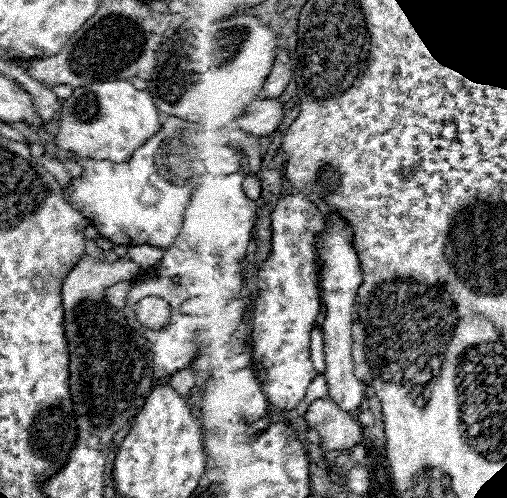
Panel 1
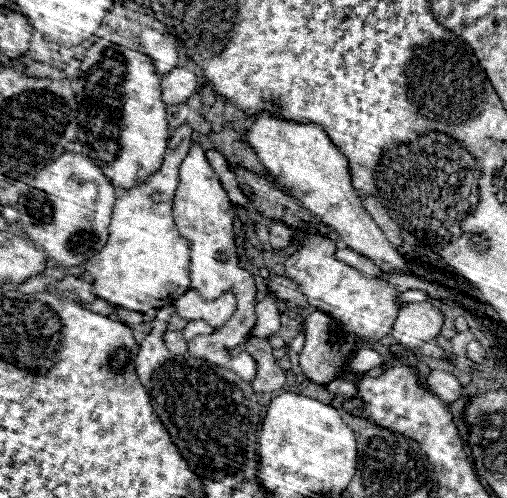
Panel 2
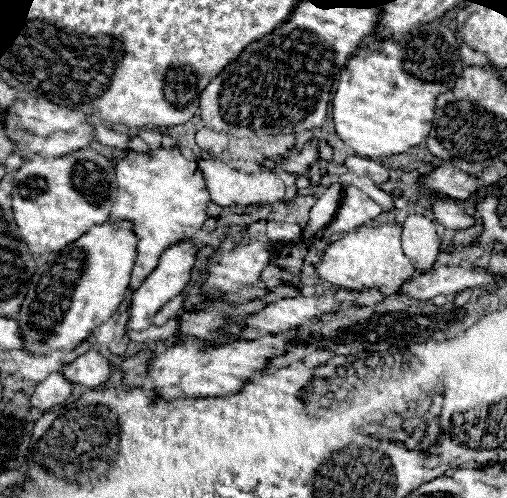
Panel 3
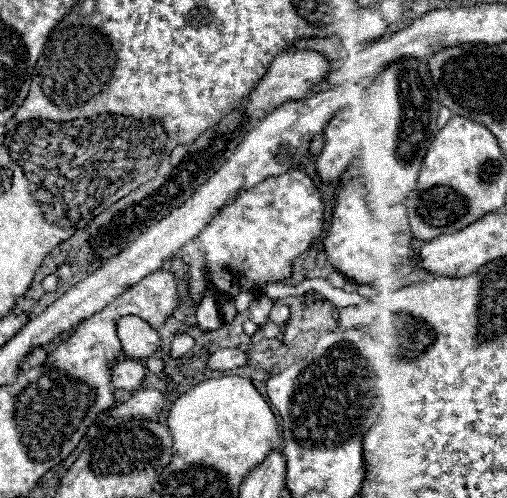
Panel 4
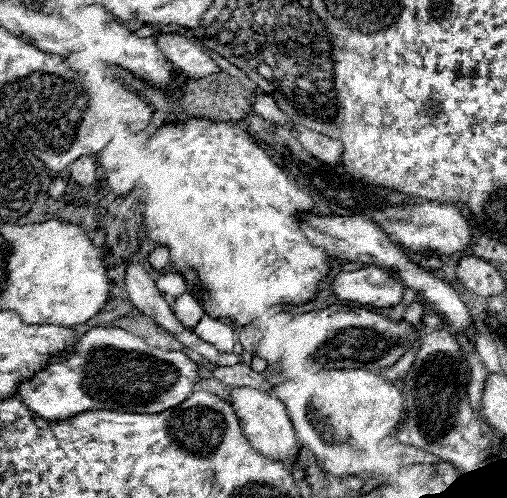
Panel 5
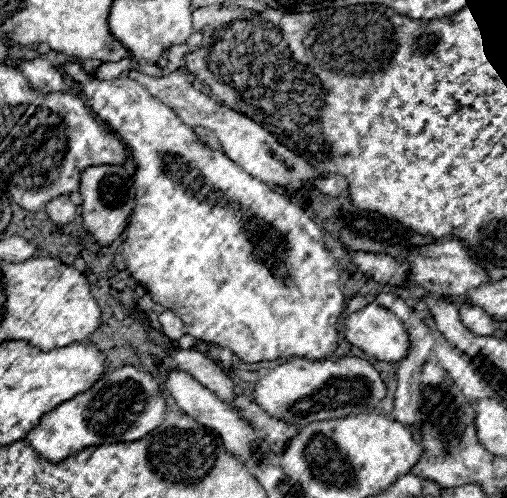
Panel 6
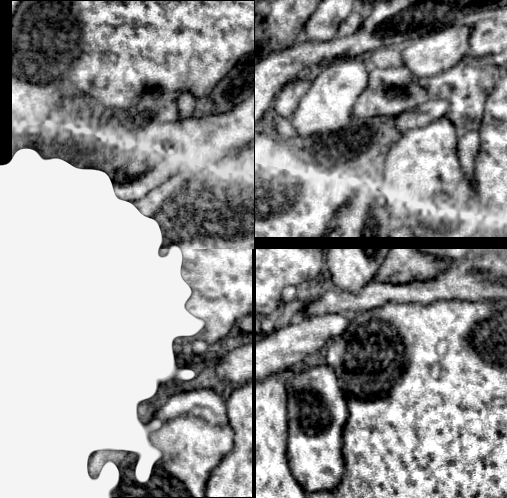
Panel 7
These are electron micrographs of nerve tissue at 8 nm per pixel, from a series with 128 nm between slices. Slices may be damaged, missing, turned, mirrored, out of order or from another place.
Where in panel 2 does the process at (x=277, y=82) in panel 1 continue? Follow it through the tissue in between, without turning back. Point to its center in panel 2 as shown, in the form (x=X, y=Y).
(x=155, y=46)

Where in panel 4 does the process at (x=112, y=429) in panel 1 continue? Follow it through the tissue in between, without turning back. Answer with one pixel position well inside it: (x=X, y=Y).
(x=328, y=401)

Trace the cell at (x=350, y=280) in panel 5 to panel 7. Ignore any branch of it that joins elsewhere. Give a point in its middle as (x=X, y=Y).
(x=328, y=105)

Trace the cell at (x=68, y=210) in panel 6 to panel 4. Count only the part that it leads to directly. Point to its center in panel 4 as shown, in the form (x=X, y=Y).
(x=128, y=374)

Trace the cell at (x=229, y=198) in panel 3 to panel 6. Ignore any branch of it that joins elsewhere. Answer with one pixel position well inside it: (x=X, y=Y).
(x=172, y=327)

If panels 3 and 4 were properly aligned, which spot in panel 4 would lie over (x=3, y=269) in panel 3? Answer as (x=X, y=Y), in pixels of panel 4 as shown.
(x=472, y=89)

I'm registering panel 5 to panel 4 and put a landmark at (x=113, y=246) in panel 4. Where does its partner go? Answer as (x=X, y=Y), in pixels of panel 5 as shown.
(x=188, y=88)

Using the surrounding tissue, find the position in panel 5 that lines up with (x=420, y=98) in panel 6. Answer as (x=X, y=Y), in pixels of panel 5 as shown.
(x=430, y=60)

